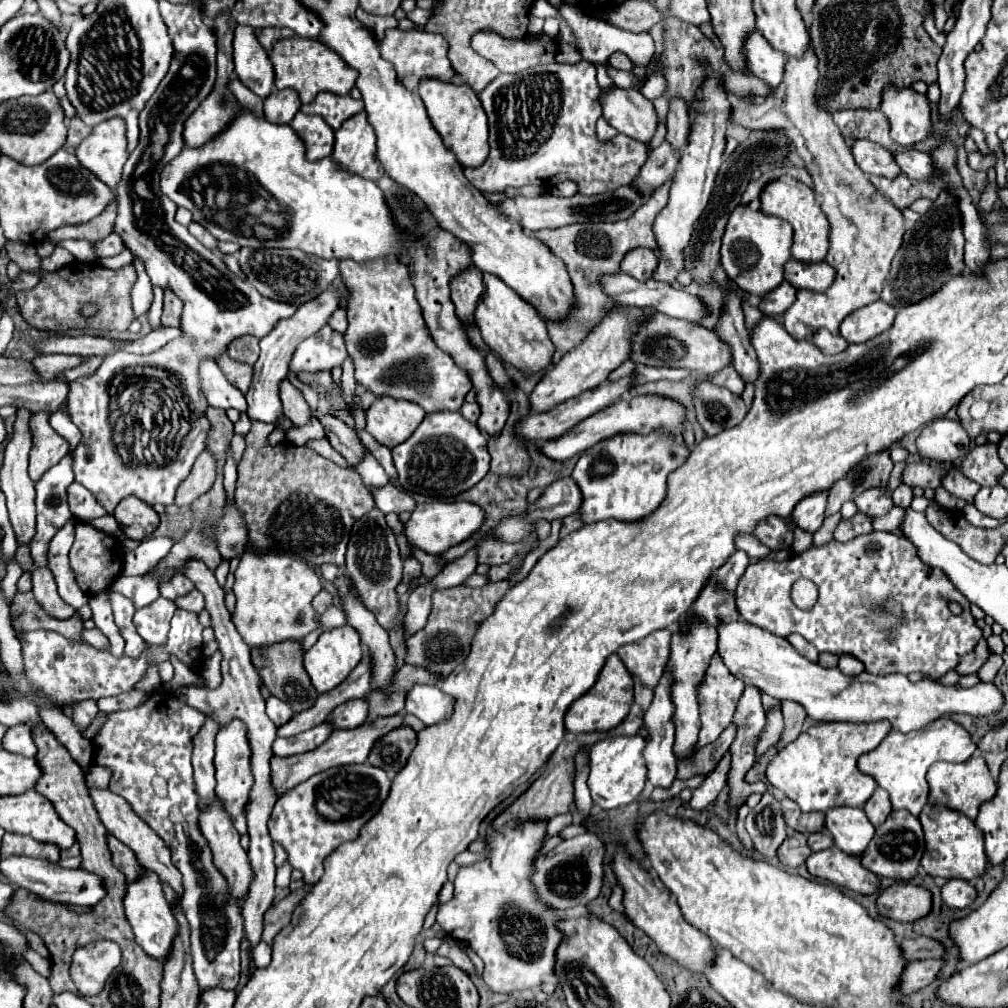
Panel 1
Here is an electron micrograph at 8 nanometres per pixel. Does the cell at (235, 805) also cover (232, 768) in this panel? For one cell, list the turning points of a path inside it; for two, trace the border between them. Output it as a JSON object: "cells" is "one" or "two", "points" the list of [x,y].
{"cells":"one","points":[[242,799],[233,786]]}

